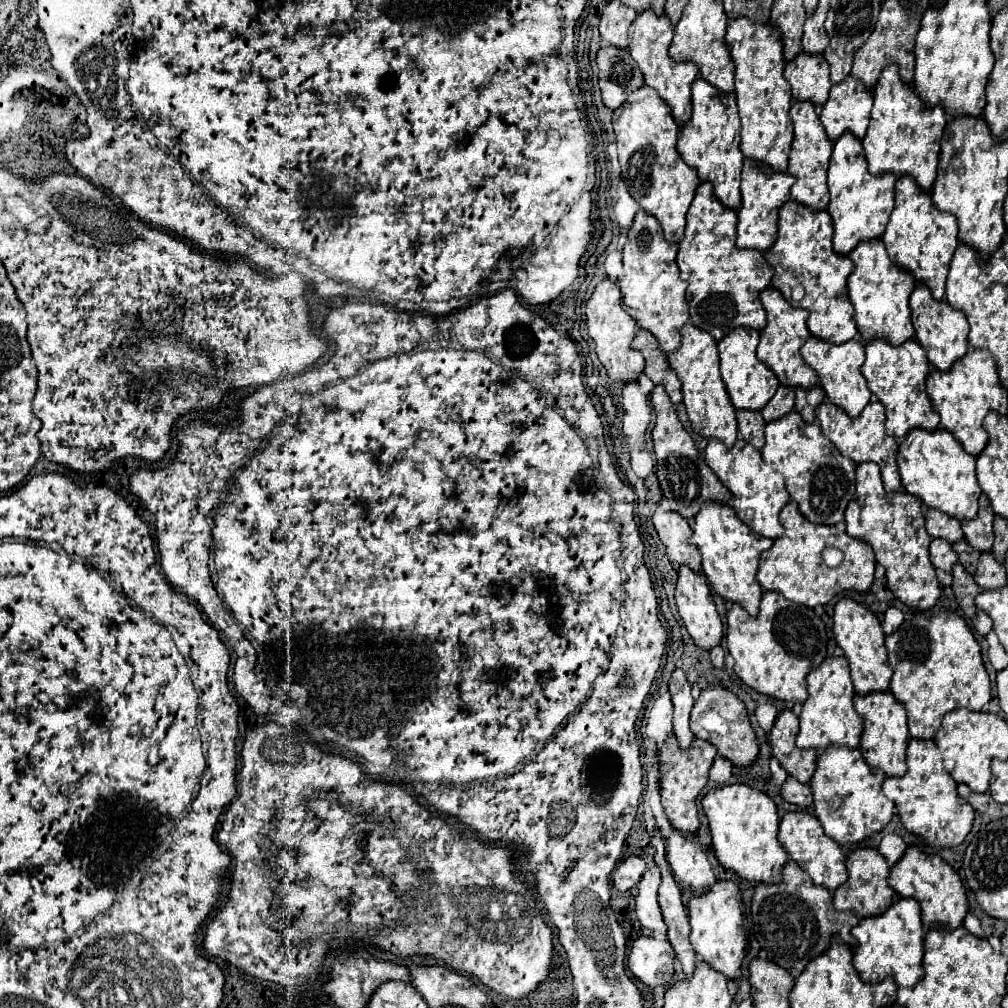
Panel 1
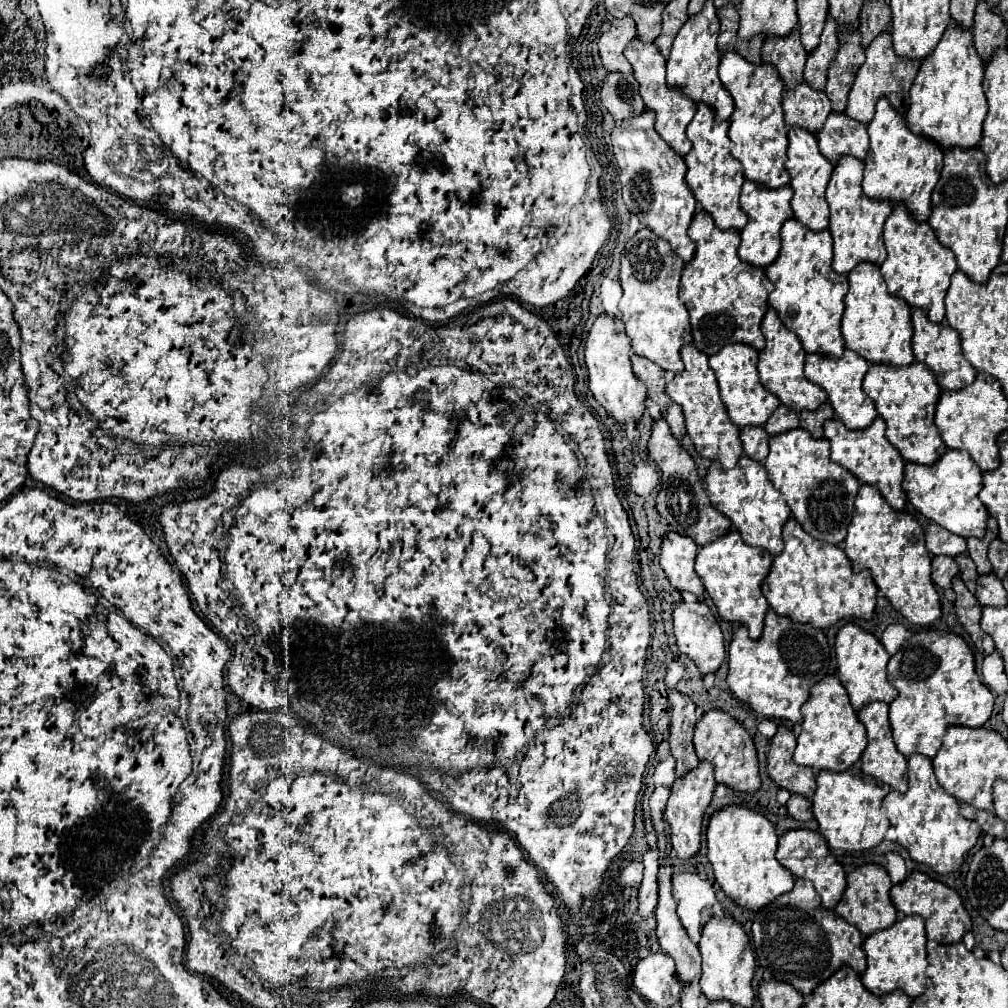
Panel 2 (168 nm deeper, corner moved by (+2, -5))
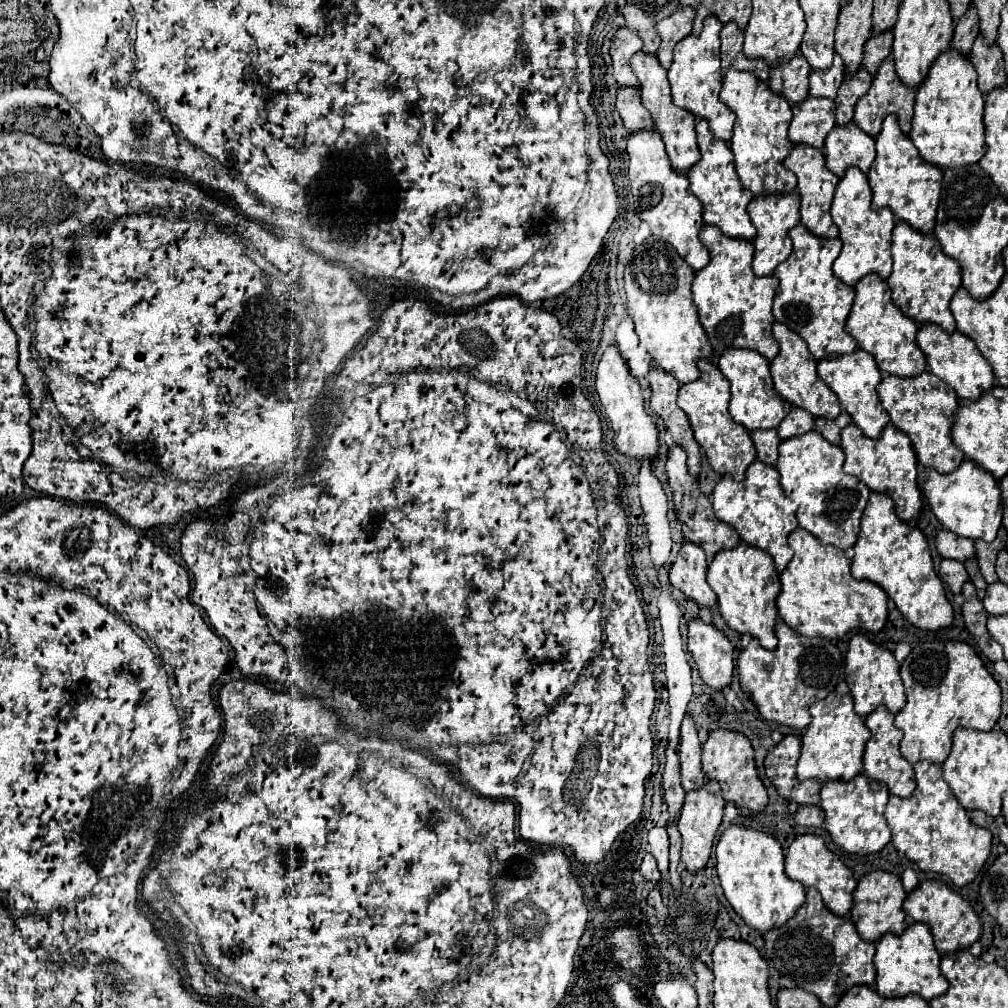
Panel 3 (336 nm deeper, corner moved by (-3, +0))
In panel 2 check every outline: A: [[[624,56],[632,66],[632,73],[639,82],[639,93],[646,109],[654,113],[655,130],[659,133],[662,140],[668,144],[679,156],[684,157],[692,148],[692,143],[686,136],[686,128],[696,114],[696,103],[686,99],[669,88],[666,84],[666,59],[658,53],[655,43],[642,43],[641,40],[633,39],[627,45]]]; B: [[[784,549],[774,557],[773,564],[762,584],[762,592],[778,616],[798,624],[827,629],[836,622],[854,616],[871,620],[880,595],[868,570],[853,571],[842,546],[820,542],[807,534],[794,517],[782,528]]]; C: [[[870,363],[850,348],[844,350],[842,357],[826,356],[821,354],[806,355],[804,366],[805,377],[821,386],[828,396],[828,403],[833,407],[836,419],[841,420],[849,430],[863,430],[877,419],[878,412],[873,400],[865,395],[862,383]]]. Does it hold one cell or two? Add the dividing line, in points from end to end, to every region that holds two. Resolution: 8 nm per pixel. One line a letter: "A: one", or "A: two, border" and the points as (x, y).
A: one
B: one
C: one

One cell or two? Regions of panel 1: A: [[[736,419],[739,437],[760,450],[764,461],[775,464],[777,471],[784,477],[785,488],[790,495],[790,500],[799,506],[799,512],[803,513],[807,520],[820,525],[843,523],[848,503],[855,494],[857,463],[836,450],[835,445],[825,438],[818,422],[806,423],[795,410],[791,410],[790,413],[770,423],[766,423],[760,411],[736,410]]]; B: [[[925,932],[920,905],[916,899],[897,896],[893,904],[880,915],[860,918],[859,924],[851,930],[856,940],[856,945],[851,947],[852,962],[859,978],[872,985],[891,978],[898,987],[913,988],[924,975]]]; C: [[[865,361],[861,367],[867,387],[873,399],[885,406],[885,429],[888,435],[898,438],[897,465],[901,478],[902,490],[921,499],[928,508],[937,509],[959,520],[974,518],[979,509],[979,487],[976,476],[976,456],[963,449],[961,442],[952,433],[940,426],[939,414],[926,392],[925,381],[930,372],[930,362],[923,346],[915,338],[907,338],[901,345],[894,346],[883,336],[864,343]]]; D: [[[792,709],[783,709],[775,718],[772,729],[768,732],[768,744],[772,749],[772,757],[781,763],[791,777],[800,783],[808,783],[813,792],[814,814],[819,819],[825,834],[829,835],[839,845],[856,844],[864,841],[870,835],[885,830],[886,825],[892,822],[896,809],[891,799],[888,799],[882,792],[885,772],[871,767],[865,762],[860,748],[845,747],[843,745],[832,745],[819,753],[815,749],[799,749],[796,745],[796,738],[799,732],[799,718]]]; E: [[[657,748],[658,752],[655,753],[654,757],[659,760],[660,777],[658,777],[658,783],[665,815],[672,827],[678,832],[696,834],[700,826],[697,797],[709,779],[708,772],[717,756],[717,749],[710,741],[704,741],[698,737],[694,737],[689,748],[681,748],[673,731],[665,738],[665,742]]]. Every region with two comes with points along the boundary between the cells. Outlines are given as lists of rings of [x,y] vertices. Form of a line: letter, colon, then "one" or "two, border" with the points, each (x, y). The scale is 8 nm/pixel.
A: two, border (766, 423), (763, 430), (764, 442), (759, 449)
B: one
C: two, border (940, 427), (934, 429), (913, 427), (899, 439)
D: two, border (818, 753), (815, 759), (815, 768), (809, 782)
E: one

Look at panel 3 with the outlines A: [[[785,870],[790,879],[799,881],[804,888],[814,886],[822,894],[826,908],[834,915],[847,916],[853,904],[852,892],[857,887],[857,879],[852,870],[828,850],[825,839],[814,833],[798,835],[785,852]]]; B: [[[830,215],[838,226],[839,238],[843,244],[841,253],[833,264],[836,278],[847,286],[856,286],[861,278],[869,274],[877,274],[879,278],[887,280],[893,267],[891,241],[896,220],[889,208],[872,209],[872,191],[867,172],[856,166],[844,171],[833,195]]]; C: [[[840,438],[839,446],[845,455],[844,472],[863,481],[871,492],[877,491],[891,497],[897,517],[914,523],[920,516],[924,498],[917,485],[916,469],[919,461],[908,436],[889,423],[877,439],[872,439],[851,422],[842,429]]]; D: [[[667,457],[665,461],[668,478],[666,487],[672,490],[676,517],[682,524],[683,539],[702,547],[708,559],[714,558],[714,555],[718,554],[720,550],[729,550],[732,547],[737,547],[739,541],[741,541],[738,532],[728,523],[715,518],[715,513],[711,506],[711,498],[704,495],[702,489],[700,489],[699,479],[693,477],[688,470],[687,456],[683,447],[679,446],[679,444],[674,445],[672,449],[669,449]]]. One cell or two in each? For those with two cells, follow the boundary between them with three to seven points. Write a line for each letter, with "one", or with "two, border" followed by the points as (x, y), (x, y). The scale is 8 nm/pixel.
A: one
B: one
C: one
D: one

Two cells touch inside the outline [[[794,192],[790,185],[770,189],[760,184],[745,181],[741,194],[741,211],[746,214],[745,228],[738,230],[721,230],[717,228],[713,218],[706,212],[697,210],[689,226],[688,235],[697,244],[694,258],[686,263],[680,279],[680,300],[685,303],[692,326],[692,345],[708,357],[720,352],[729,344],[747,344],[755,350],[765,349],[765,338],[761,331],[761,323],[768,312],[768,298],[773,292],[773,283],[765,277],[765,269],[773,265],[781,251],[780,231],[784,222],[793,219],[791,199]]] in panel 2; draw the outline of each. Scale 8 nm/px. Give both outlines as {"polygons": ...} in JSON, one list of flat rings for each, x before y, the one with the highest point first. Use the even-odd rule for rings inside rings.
{"polygons":[[[749,180,744,182,739,203,741,211,745,212,747,219,745,228,740,230,741,242,738,248,738,256,743,262,761,269,773,265,781,251,781,227,784,222,794,217,791,207,793,195,794,192,790,185,770,189,762,187,760,184,750,183]],[[697,210,689,226,688,235,697,244,694,258,686,263,680,279,680,300,685,303,692,326,692,345,708,357,720,352,729,344,747,344,755,350,765,349,761,323,768,312,768,298,773,292,773,283,765,277,765,269,754,268,738,256,741,242,740,231,721,230,706,212]]]}

